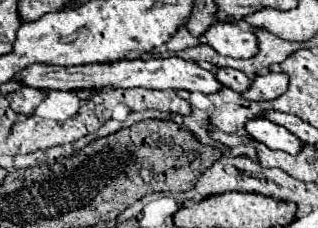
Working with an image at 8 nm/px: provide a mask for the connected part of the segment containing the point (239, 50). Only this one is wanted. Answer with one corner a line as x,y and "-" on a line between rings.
230,22
212,24
204,32
204,38
218,54
224,54
224,56
250,58
258,52
258,40
254,32
238,24
230,24

